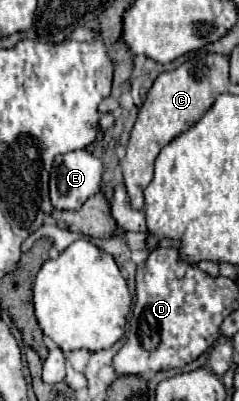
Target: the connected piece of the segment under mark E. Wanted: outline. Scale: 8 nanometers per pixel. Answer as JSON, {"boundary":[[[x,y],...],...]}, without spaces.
{"boundary":[[[85,149],[59,155],[53,163],[49,193],[55,209],[75,211],[101,189],[101,161]]]}

